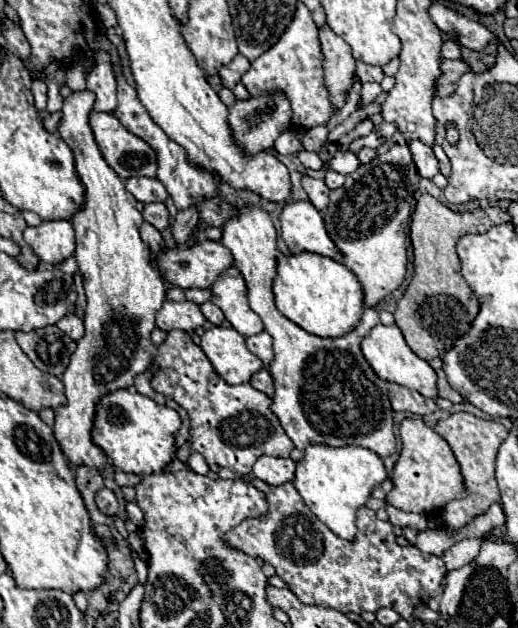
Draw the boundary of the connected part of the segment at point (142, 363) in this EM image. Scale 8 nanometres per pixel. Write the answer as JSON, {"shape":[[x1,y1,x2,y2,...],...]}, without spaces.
{"shape":[[90,90,72,92,64,100,64,118,58,126,60,138,74,152,76,174,86,190,80,214,72,216,72,226,76,230,74,258,86,292,86,310,82,318,86,334,78,342,72,362,62,376,68,404,56,410,54,436,70,464,102,472,108,460,90,440,94,406,106,392,132,386,134,376,148,368,156,352,150,332,156,326,154,316,164,304,166,286,158,270,150,266,150,248,138,234,144,220,136,210,136,200,124,190,124,182,104,162,98,144,94,142,94,134,88,124,92,106,94,94]]}

